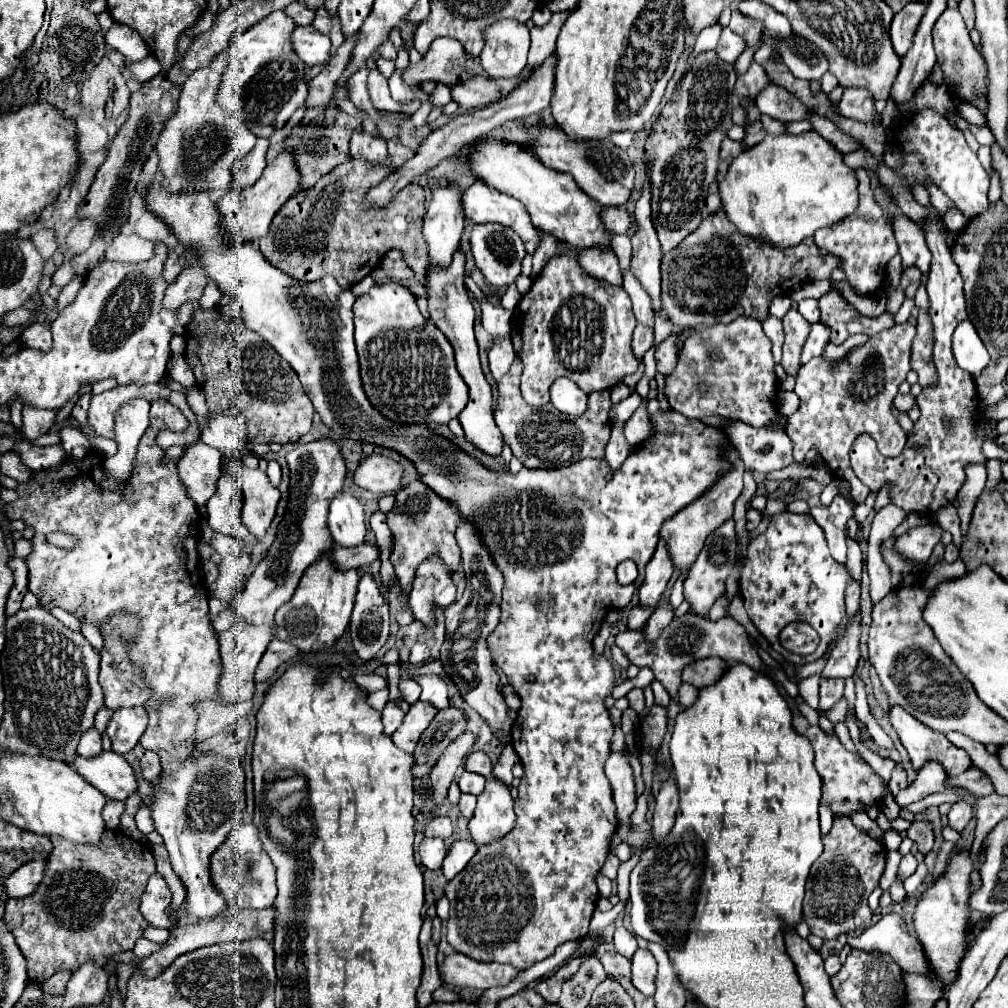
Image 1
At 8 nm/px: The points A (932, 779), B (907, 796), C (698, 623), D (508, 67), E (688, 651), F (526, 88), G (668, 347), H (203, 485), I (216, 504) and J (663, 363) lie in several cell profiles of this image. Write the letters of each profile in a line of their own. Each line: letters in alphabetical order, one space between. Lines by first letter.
A B
C E
D
F
G J
H
I

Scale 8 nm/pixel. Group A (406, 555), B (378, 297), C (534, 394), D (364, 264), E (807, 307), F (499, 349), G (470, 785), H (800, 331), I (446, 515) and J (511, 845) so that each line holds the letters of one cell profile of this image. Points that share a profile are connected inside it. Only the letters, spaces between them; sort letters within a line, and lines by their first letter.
A I
B
C
D
E
F
G
H
J

